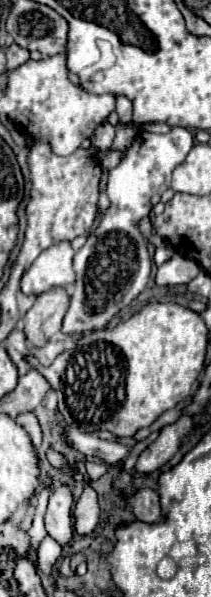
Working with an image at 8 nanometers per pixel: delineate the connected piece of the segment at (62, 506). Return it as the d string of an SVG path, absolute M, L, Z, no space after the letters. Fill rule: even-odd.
M59 486L49 496L49 506L45 512L45 528L51 538L55 538L61 546L69 544L73 534L73 522L71 522L71 486Z

